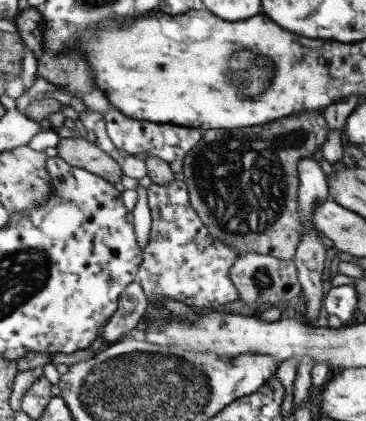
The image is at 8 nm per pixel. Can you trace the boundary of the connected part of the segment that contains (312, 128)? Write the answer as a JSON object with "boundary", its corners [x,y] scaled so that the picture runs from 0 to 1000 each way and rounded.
{"boundary":[[[822,266],[768,290],[724,299],[669,299],[653,306],[577,309],[563,304],[555,333],[511,366],[500,416],[516,444],[519,477],[557,520],[579,558],[658,601],[732,603],[768,618],[795,618],[820,582],[828,534],[817,506],[820,385],[855,375],[866,347],[880,347],[896,299],[880,266]]]}

